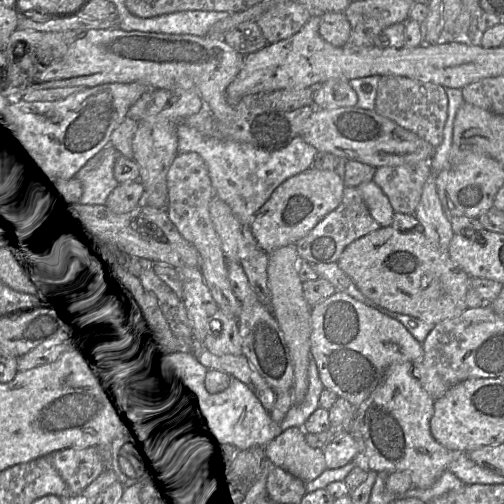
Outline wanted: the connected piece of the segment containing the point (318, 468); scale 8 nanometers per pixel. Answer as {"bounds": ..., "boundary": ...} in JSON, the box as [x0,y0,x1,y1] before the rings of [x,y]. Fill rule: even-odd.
{"bounds":[264,427,327,482],"boundary":[[[290,427],[264,448],[271,464],[282,467],[304,482],[320,476],[327,468],[323,449],[312,448],[306,442],[305,431]]]}

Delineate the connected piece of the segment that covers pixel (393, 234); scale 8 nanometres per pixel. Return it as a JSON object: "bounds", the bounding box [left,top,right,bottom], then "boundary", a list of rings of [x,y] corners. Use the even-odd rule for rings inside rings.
{"bounds":[336,226,471,325],"boundary":[[[392,226],[380,227],[376,231],[373,231],[359,238],[358,240],[347,246],[336,263],[338,264],[340,269],[348,277],[351,278],[351,280],[354,282],[356,287],[361,291],[363,295],[365,295],[375,304],[391,312],[415,317],[426,323],[432,323],[436,325],[442,321],[459,316],[461,313],[463,313],[463,311],[467,309],[466,296],[470,290],[471,277],[451,260],[447,252],[443,252],[439,250],[435,245],[433,245],[426,238],[423,232],[400,232],[394,229]]]}

